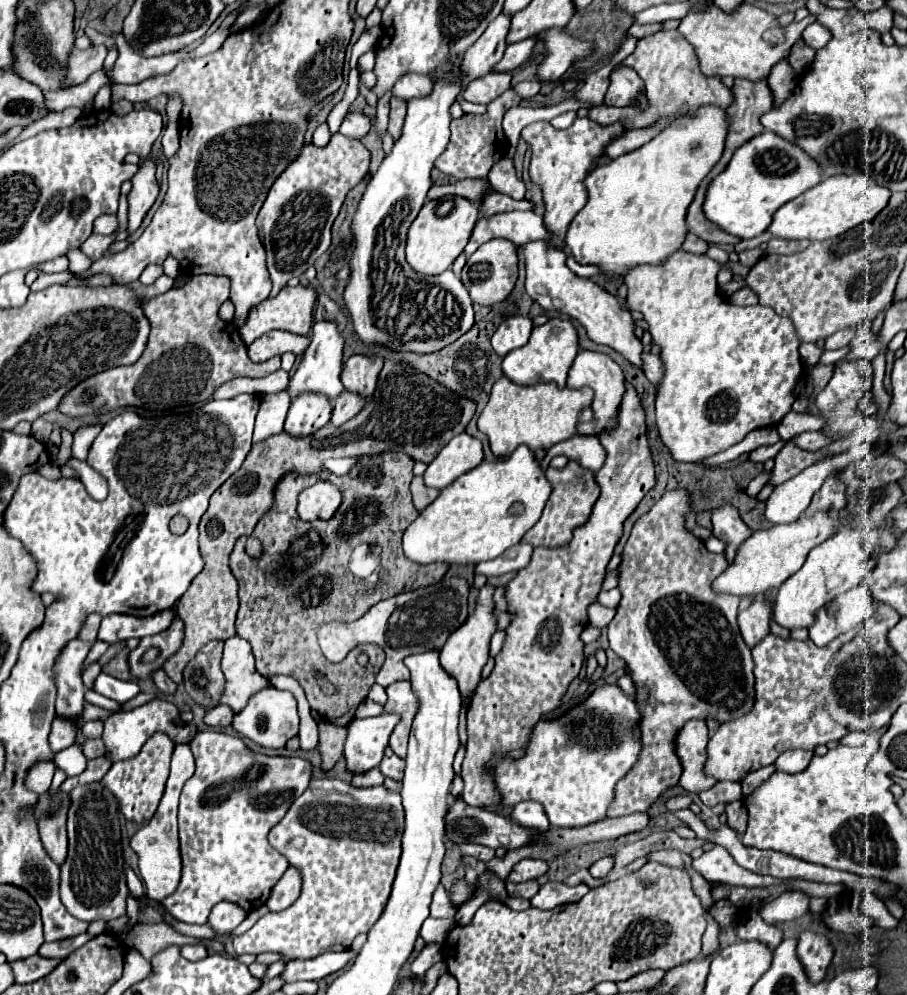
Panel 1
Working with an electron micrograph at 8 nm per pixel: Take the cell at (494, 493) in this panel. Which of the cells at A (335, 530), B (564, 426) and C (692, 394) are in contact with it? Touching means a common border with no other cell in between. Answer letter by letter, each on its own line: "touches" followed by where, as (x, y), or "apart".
A: touches (411, 559)
B: touches (515, 450)
C: apart

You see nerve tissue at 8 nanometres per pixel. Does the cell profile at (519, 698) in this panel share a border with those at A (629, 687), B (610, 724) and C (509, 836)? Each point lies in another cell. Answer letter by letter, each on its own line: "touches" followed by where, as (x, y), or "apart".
A: apart
B: touches (488, 759)
C: touches (476, 805)

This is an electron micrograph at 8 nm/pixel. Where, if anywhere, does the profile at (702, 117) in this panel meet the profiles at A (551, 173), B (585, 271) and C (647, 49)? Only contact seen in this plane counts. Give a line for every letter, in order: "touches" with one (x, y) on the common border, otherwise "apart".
A: touches (582, 207)
B: touches (580, 262)
C: touches (699, 107)

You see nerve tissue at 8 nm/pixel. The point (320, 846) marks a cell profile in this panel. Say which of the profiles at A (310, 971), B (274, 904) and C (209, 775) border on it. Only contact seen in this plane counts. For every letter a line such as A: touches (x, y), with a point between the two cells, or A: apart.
A: touches (317, 955)
B: touches (300, 889)
C: touches (279, 821)

